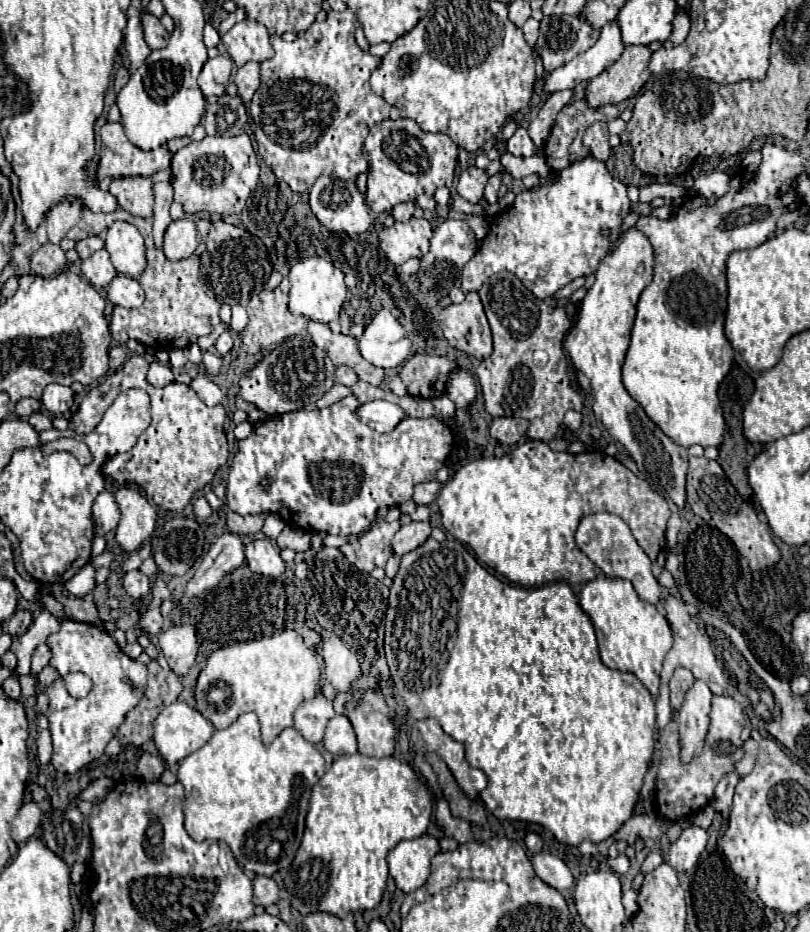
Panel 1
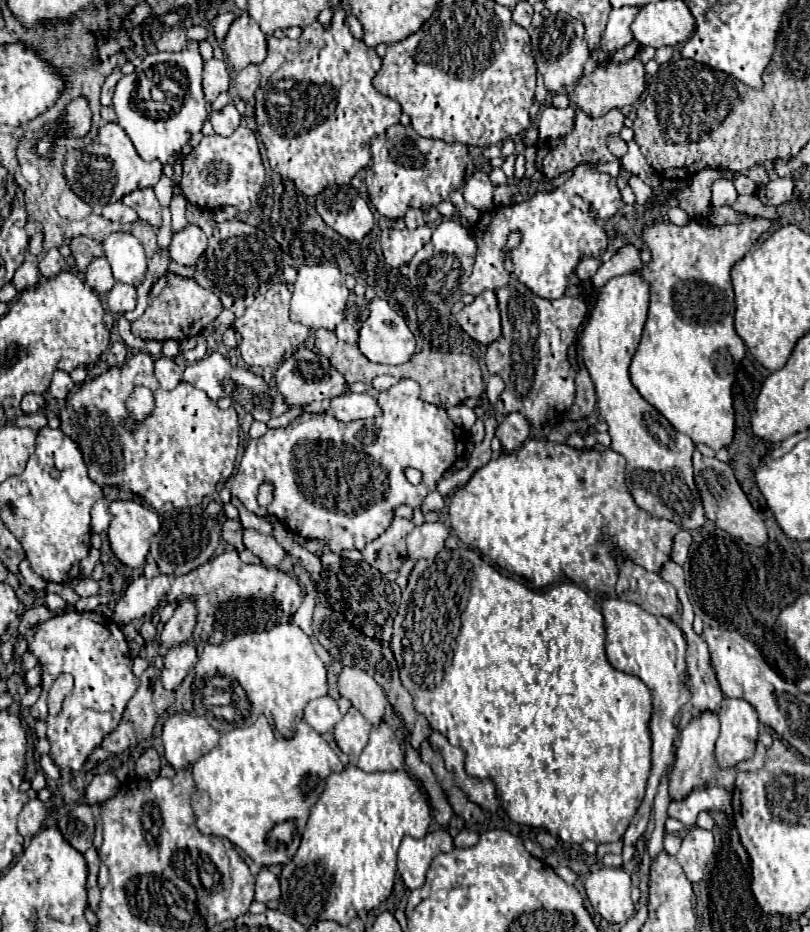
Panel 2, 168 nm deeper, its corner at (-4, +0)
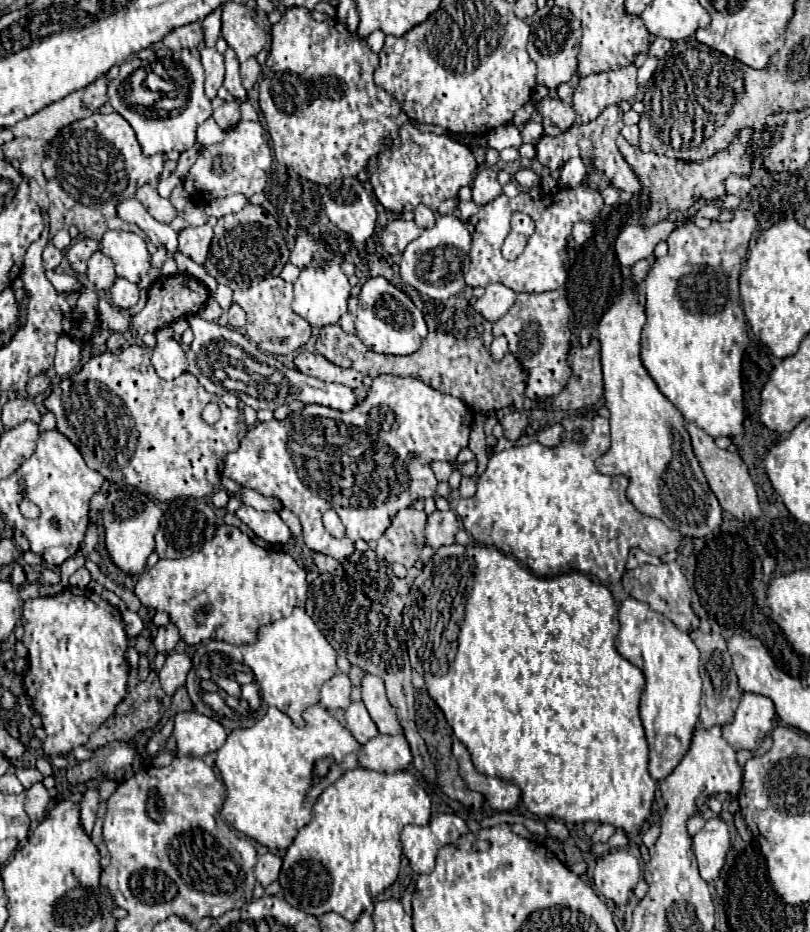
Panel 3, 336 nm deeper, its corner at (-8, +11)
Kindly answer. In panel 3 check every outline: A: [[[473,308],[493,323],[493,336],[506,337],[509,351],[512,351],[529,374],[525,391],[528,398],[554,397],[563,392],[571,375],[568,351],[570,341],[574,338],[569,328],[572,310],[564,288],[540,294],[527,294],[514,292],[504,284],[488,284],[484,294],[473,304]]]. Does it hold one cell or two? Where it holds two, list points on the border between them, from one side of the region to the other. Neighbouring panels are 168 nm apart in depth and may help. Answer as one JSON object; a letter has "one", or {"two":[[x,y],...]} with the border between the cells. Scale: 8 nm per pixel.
{"A":{"two":[[517,293],[513,304],[493,323]]}}

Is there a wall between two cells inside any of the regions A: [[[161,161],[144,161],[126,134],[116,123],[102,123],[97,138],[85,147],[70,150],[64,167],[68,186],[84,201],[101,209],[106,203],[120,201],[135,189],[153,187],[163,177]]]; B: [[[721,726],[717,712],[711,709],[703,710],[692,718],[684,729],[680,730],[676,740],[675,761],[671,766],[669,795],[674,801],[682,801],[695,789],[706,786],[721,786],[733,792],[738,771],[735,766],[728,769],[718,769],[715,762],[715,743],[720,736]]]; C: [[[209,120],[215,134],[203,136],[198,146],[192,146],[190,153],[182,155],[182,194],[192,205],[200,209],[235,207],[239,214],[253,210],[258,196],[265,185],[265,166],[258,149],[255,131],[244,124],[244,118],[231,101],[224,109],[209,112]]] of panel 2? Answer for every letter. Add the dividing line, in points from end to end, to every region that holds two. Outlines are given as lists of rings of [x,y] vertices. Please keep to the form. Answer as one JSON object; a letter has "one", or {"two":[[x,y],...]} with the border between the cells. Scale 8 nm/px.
{"A":"one","B":"one","C":{"two":[[243,123],[230,135],[222,136],[217,133],[215,134]]}}

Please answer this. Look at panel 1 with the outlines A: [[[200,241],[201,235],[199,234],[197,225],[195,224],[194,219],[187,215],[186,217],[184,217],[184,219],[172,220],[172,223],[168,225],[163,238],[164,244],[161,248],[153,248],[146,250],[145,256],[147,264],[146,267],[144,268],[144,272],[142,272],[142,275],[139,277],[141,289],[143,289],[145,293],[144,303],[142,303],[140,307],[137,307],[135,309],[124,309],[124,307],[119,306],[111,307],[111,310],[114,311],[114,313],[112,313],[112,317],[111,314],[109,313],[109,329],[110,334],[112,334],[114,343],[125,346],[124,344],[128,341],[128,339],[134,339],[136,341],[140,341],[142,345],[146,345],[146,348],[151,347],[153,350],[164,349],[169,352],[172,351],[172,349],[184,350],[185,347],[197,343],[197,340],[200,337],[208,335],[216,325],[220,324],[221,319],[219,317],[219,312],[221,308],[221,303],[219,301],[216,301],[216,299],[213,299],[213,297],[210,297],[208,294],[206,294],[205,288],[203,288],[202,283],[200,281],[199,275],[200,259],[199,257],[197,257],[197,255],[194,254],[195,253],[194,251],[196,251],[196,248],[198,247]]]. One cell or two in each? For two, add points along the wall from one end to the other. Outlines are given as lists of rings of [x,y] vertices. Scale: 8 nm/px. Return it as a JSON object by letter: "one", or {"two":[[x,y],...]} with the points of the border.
{"A":{"two":[[161,247],[165,256],[171,260],[180,260],[193,254]]}}

